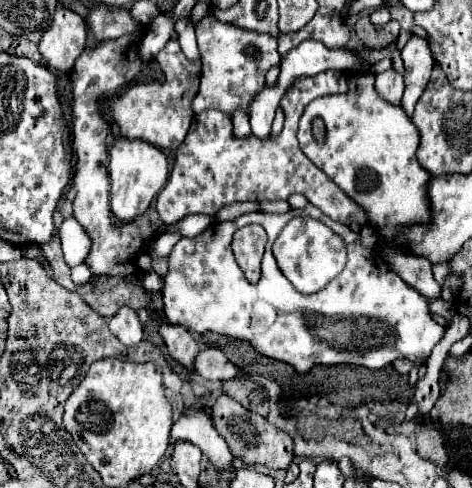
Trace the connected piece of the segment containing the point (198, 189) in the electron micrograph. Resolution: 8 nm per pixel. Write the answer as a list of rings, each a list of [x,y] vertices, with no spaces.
[[[331,69],[319,73],[317,77],[295,79],[293,87],[287,89],[280,102],[285,114],[281,135],[267,139],[255,139],[253,135],[249,135],[249,139],[235,139],[231,119],[221,111],[203,111],[195,115],[185,143],[175,153],[175,165],[167,187],[163,187],[157,197],[157,211],[163,223],[175,225],[193,213],[215,215],[221,207],[237,201],[275,201],[287,199],[293,193],[301,193],[331,219],[345,225],[351,225],[353,221],[365,225],[367,217],[363,209],[343,195],[343,191],[305,157],[297,141],[297,123],[303,115],[303,109],[317,97],[345,91],[345,71]]]

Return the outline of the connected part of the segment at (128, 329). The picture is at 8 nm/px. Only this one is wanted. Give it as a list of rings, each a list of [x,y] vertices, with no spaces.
[[[121,307],[121,311],[107,319],[111,333],[127,347],[137,347],[143,341],[143,329],[141,329],[141,321],[137,317],[135,311],[131,311],[129,307]]]

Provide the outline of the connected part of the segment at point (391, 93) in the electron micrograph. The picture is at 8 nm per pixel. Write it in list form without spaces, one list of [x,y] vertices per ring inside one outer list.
[[[387,69],[383,73],[377,73],[377,93],[393,105],[399,105],[403,95],[403,77],[395,69]]]

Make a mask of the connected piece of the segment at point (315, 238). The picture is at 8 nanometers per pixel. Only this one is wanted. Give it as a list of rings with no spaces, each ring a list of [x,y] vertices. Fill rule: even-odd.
[[[293,217],[275,239],[273,255],[283,275],[301,293],[321,291],[331,279],[335,279],[343,271],[347,263],[347,249],[343,239],[324,223],[311,217]]]

